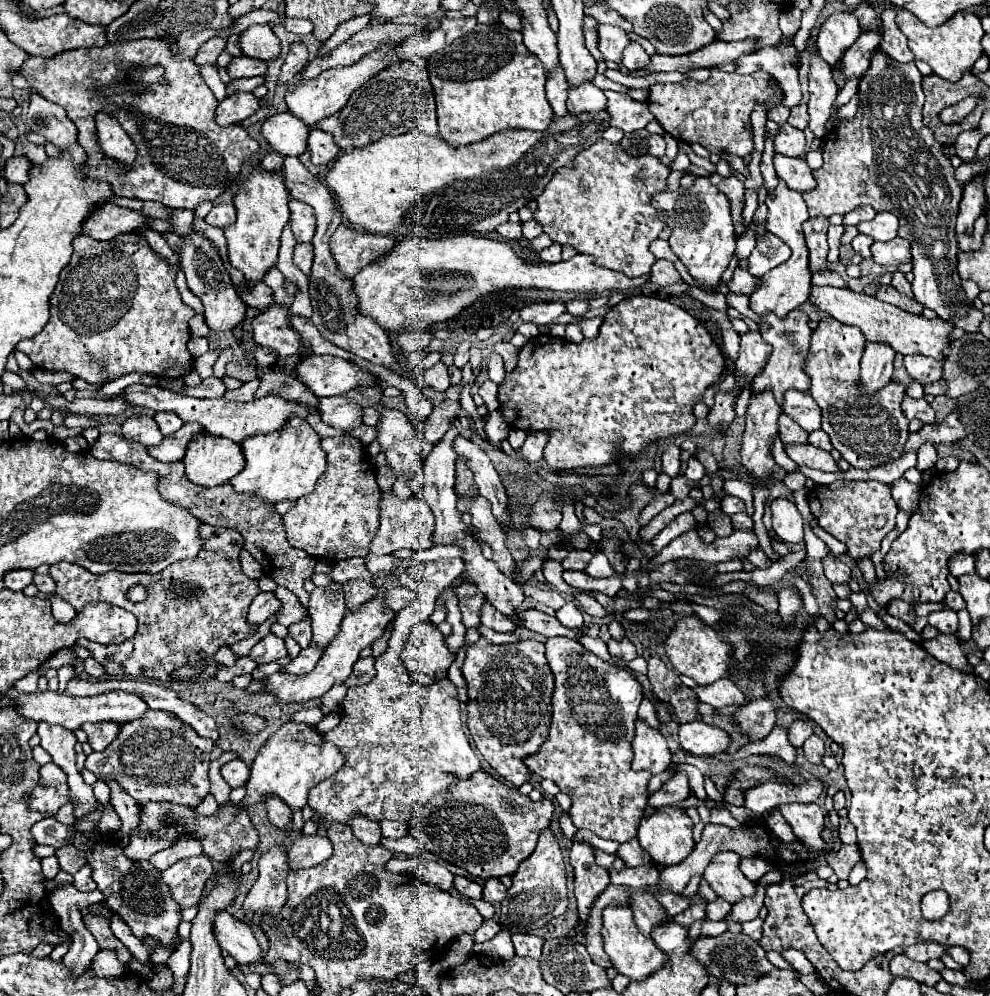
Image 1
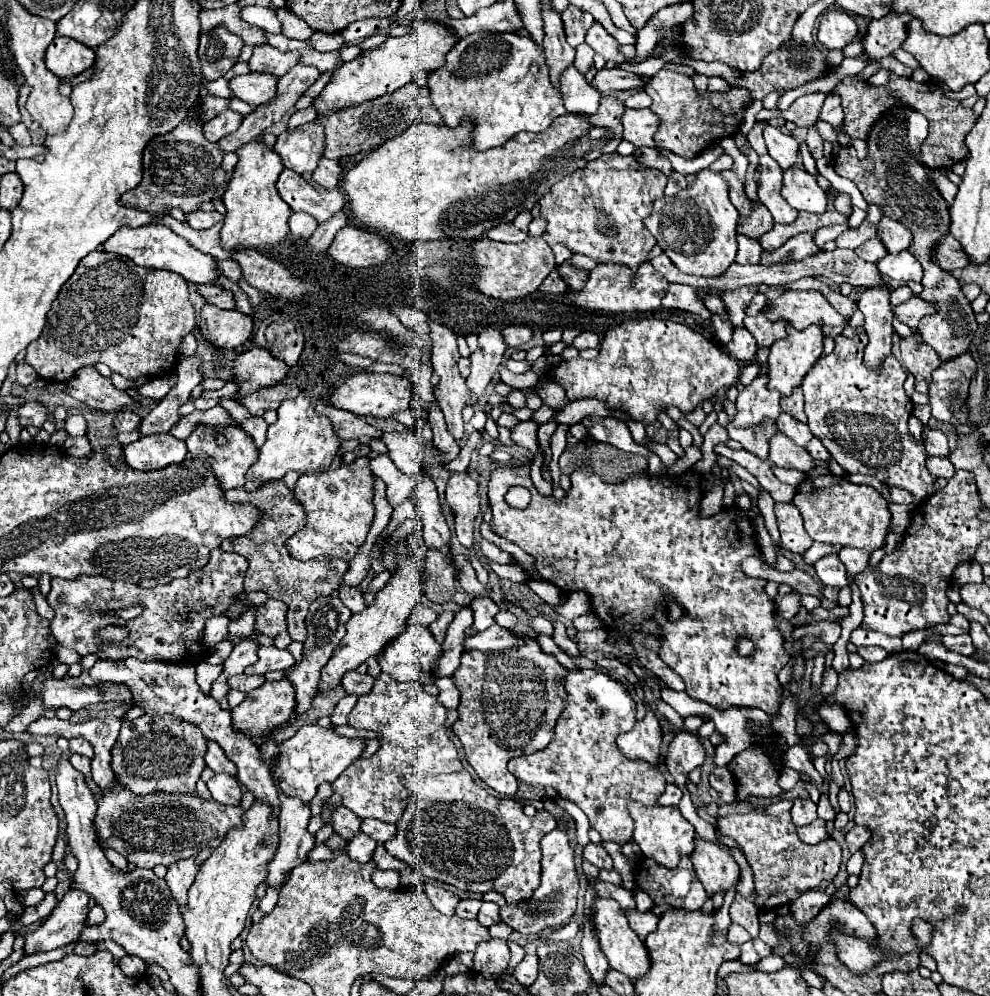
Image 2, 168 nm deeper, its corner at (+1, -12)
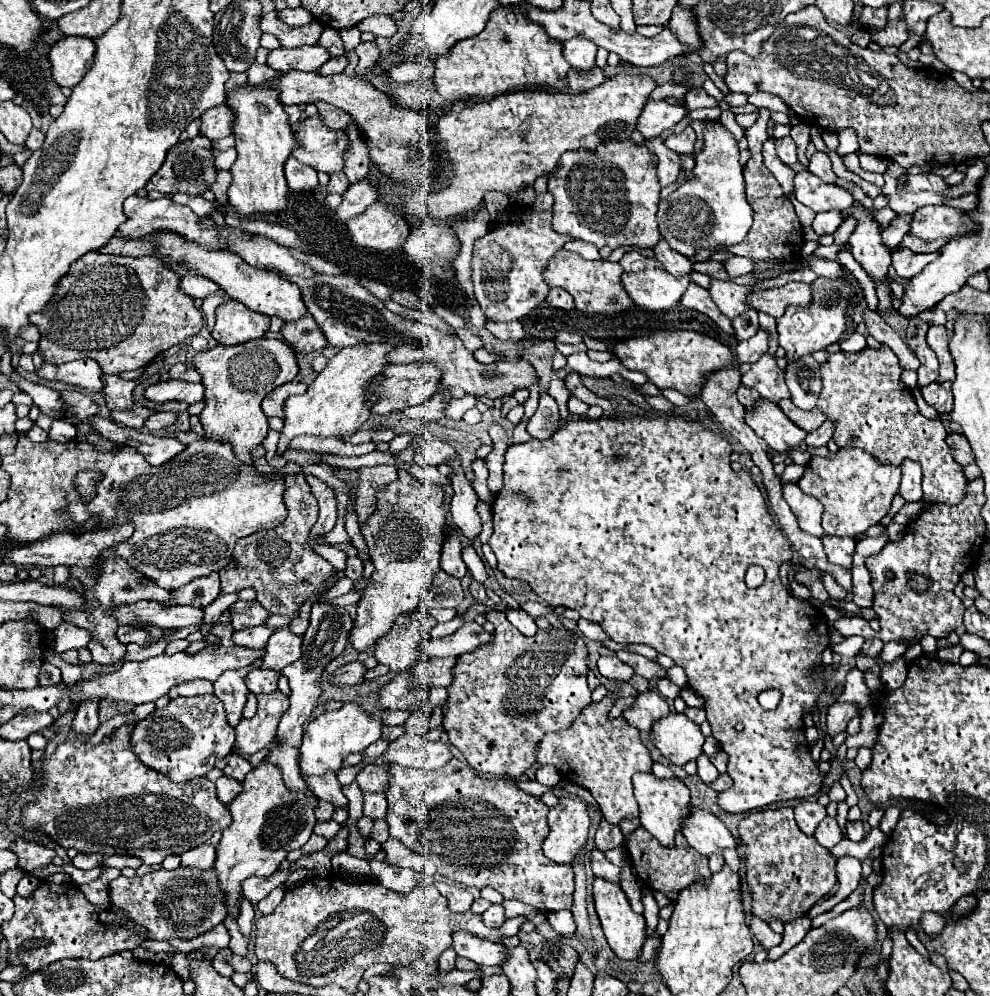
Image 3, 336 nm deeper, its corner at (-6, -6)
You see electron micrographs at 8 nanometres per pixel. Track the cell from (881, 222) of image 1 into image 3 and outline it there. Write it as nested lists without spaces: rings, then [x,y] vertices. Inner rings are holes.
[[[927,205],[921,207],[913,213],[911,225],[909,225],[909,235],[933,241],[939,237],[957,237],[961,233],[967,233],[973,229],[973,223],[967,221],[963,211],[945,207],[945,205]]]

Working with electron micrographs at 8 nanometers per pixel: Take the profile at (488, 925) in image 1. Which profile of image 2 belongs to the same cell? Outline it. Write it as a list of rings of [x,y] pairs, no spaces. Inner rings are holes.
[[[504,939],[484,941],[474,953],[474,969],[486,975],[486,979],[496,979],[504,971],[508,971],[508,961],[510,951]]]

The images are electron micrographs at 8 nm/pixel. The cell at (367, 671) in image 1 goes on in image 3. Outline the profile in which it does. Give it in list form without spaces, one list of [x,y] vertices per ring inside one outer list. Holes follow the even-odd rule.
[[[361,661],[347,663],[345,667],[337,669],[337,673],[335,673],[335,677],[333,677],[333,683],[357,685],[357,683],[363,683],[363,681],[365,681],[365,673],[367,673],[367,667],[365,667]]]

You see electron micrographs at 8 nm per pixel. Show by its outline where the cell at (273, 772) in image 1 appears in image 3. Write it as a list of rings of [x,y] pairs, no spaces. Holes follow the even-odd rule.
[[[345,703],[339,711],[329,711],[315,717],[303,735],[299,769],[303,775],[325,775],[327,771],[339,771],[347,755],[365,751],[371,743],[381,739],[381,721],[371,719],[357,703]]]

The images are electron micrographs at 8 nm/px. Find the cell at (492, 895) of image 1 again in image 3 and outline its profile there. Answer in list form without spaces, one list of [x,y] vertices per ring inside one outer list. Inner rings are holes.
[[[491,905],[483,913],[483,923],[487,927],[501,927],[505,923],[505,909],[503,909],[503,905]]]

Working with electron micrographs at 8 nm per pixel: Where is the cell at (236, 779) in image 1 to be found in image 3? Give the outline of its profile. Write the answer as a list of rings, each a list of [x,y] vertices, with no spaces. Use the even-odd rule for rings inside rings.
[[[227,775],[219,777],[219,779],[215,781],[215,785],[217,785],[217,797],[219,797],[225,805],[229,805],[229,803],[243,791],[241,783],[239,783],[237,779],[233,779],[233,777],[227,777]]]

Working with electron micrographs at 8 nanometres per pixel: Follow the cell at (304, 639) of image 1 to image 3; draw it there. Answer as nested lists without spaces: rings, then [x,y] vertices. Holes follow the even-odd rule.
[[[297,473],[297,475],[279,475],[279,477],[283,477],[287,487],[283,495],[285,507],[289,511],[287,519],[275,529],[261,531],[237,541],[233,557],[239,561],[239,565],[235,569],[231,567],[221,569],[219,579],[223,593],[237,593],[245,587],[253,587],[257,591],[257,601],[265,609],[289,617],[293,621],[299,617],[305,601],[309,601],[317,593],[323,593],[327,581],[331,577],[337,577],[337,571],[327,559],[317,555],[309,545],[308,536],[317,521],[319,505],[311,493],[305,475]]]

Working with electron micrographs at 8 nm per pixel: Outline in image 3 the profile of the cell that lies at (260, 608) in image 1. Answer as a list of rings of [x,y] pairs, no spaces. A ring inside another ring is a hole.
[[[247,665],[239,671],[225,671],[215,683],[215,695],[223,701],[225,711],[227,711],[227,721],[231,727],[235,727],[241,719],[241,711],[245,707],[247,701],[247,693],[249,689],[243,683],[243,677],[253,669],[255,665]]]

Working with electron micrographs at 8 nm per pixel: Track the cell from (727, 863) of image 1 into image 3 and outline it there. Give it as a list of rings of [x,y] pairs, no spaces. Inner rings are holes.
[[[693,807],[691,815],[685,819],[683,835],[687,843],[705,857],[737,847],[731,831],[713,813],[697,807]]]

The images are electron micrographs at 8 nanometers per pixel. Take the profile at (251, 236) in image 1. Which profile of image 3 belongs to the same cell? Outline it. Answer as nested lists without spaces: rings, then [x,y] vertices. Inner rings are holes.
[[[241,87],[227,93],[227,105],[235,111],[235,137],[237,137],[237,161],[231,167],[231,187],[229,187],[229,205],[237,211],[239,217],[253,217],[253,215],[271,215],[281,213],[287,209],[287,181],[283,177],[283,165],[289,159],[291,151],[295,149],[293,133],[287,123],[287,113],[283,105],[277,101],[277,89],[267,87]]]

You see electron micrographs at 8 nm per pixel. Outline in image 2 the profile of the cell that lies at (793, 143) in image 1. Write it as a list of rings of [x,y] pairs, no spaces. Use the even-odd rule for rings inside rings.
[[[766,127],[764,139],[768,147],[768,155],[782,167],[790,169],[798,157],[798,143],[792,135],[784,135],[778,127]]]

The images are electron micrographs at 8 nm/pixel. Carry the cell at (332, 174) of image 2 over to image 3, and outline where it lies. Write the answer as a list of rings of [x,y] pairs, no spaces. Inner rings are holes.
[[[343,171],[329,175],[329,185],[327,185],[327,189],[329,189],[331,193],[345,193],[347,187],[349,187],[349,181],[347,181],[347,177],[345,177]]]

